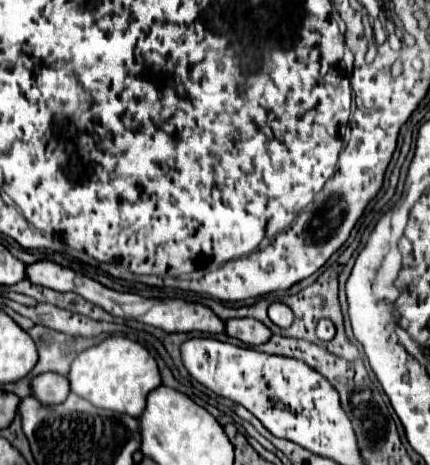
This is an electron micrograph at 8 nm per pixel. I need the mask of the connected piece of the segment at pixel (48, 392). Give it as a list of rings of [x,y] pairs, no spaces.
[[[45,373],[33,379],[33,397],[37,397],[45,405],[63,403],[69,393],[71,393],[69,379],[65,375]]]

